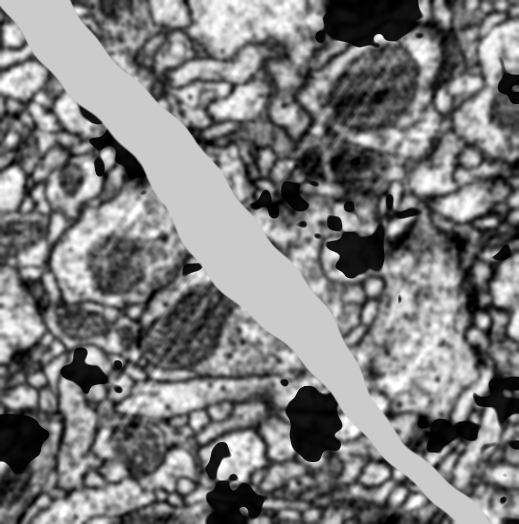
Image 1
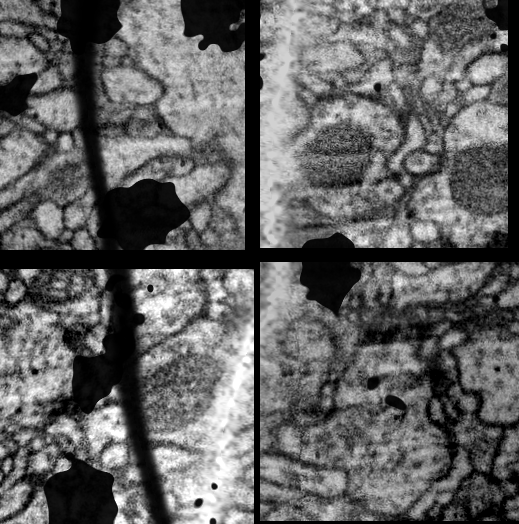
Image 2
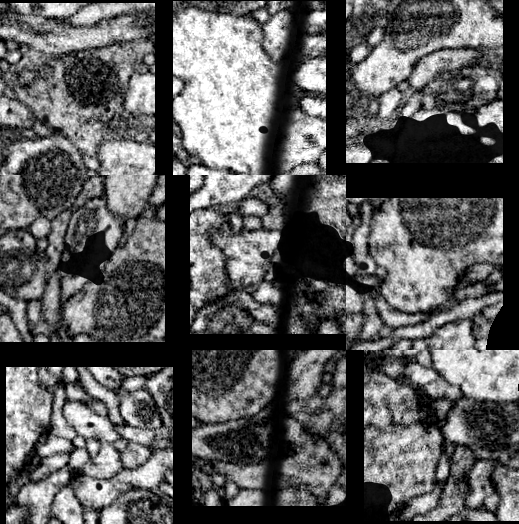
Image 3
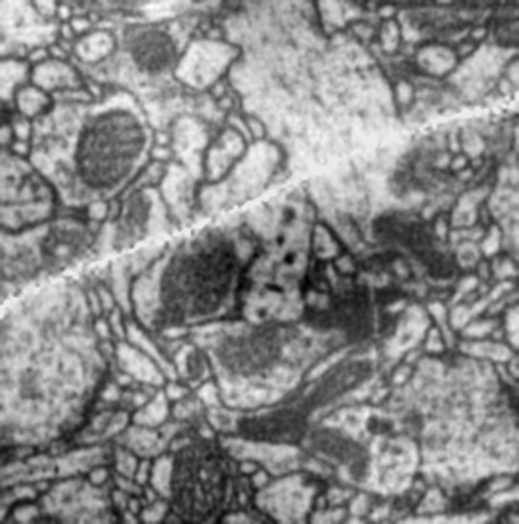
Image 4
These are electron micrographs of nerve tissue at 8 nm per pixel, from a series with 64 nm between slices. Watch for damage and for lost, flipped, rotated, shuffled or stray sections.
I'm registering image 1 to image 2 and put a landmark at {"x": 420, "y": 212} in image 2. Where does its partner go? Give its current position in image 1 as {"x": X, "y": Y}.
{"x": 456, "y": 138}

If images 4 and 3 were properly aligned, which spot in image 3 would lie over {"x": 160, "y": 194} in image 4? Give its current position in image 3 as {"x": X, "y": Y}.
{"x": 107, "y": 214}

